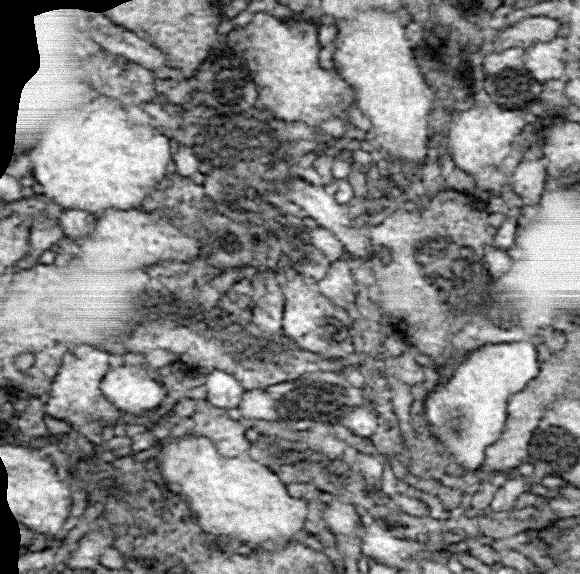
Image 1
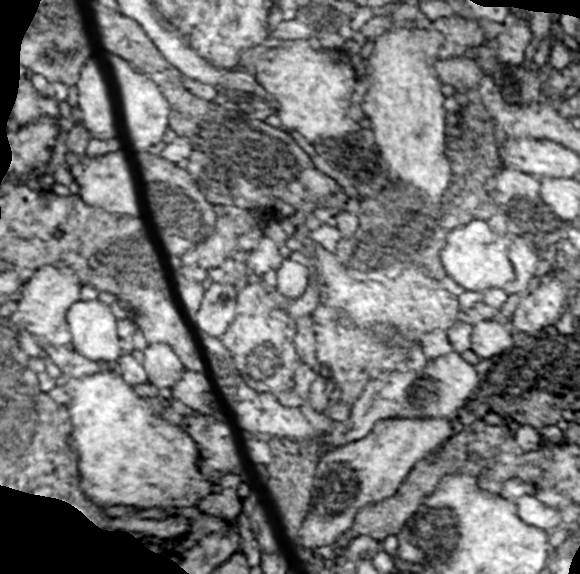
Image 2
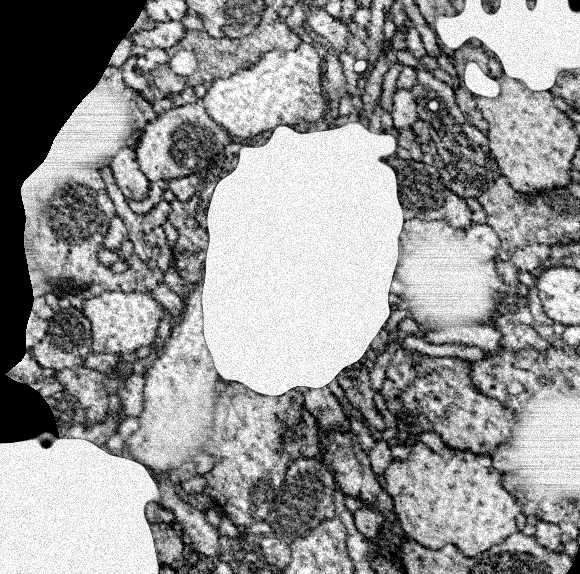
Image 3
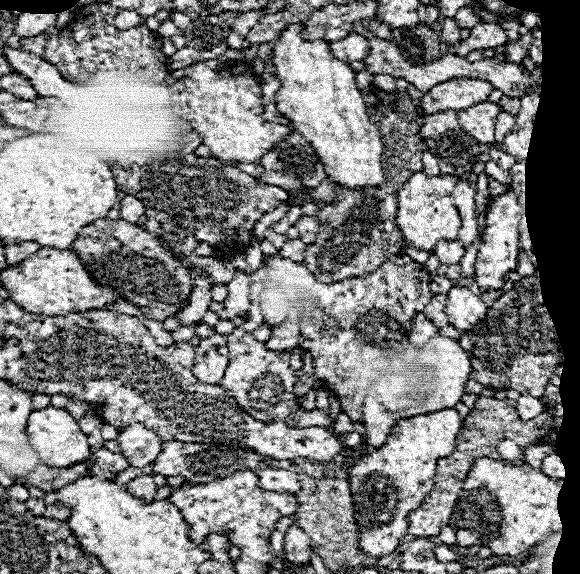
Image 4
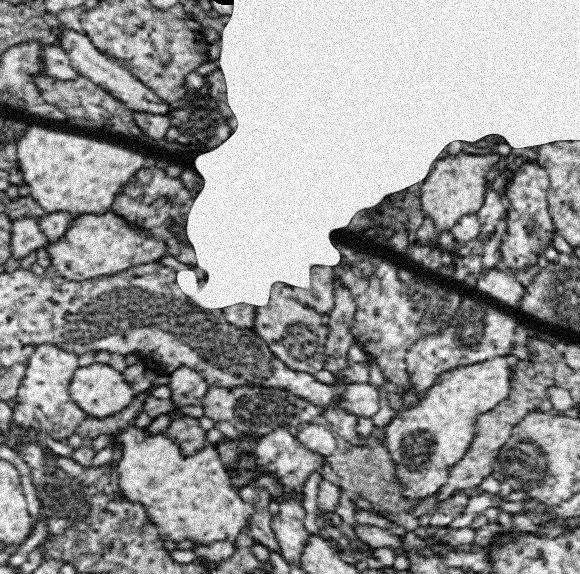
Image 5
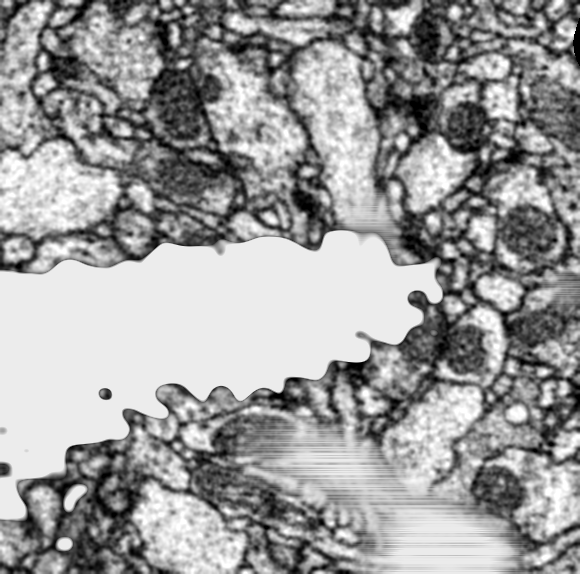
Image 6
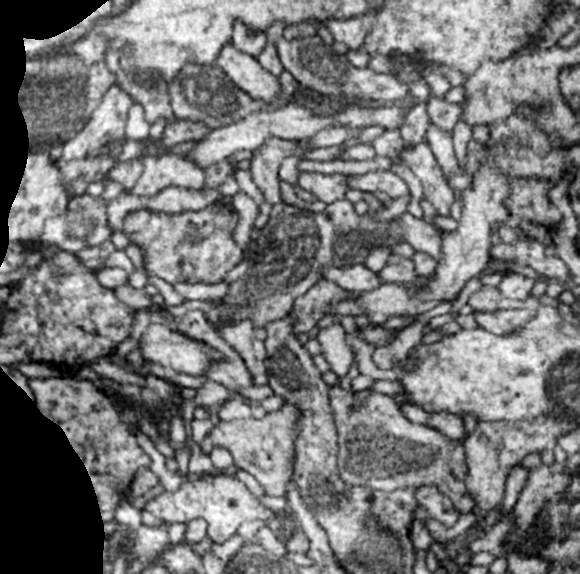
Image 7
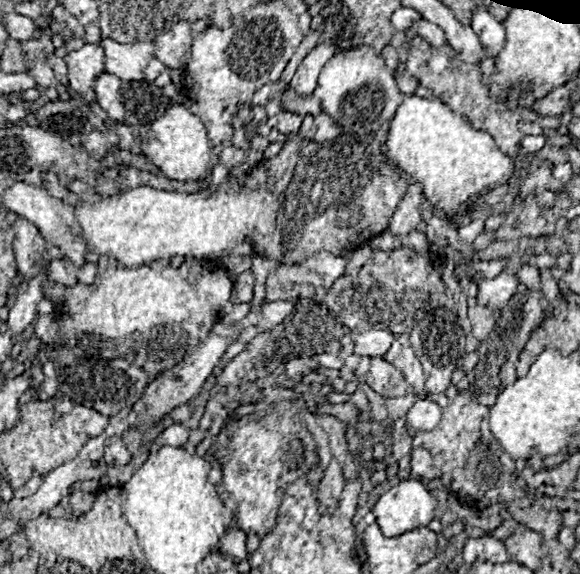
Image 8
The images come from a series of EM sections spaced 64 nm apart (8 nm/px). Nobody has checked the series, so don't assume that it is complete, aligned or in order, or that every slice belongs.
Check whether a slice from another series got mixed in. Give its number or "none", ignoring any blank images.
7

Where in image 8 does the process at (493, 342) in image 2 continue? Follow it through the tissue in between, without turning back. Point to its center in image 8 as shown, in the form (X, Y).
(305, 77)

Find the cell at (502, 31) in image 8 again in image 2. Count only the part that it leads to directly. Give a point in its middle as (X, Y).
(537, 515)

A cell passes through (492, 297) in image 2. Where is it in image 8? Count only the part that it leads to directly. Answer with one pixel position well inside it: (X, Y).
(231, 157)

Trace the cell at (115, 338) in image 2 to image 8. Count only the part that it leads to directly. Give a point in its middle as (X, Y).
(407, 506)

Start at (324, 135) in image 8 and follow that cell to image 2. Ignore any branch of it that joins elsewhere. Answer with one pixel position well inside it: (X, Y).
(435, 342)

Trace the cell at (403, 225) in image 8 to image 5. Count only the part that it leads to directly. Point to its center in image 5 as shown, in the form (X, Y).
(362, 400)

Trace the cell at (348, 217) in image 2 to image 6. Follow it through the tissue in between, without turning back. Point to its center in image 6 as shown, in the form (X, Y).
(315, 233)

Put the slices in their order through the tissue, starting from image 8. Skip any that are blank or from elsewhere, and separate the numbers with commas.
8, 3, 6, 1, 5, 4, 2

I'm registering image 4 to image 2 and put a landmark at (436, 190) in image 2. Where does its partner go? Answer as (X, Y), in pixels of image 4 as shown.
(374, 158)

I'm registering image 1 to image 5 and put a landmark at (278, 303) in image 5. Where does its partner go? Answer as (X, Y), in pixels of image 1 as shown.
(305, 299)

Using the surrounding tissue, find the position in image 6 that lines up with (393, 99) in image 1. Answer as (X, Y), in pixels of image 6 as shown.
(346, 136)

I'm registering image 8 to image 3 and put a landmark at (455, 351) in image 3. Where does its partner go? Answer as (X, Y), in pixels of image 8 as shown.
(308, 445)

